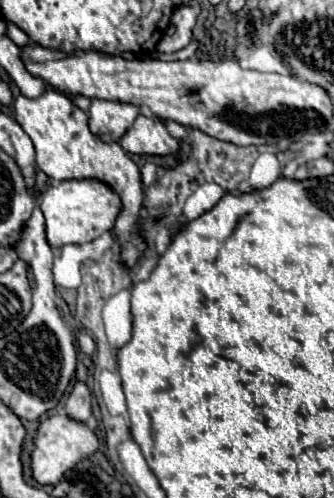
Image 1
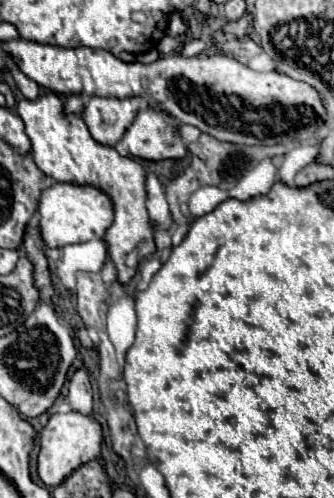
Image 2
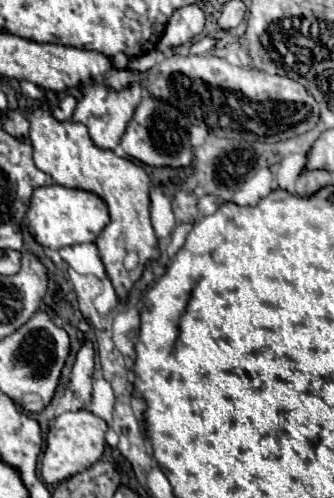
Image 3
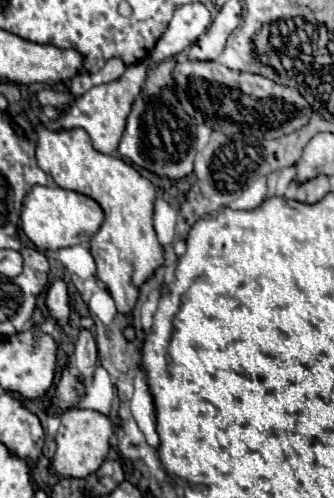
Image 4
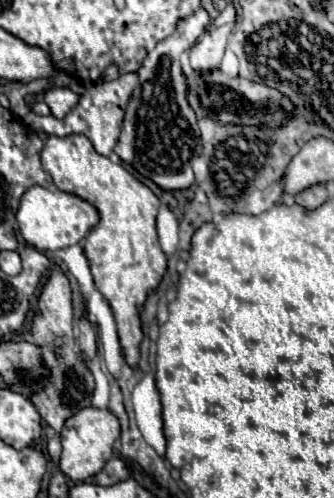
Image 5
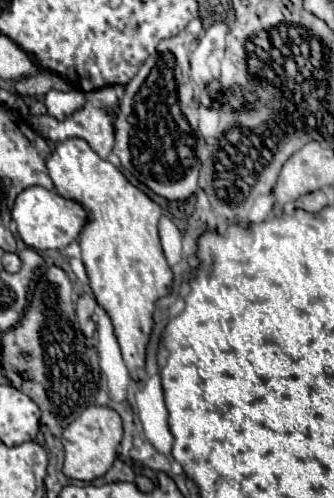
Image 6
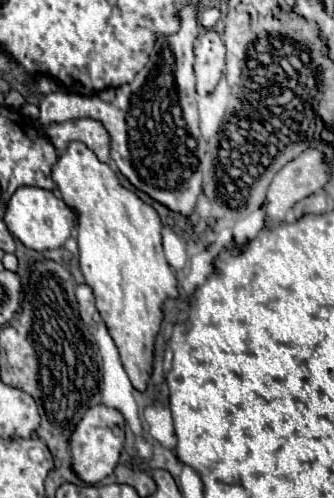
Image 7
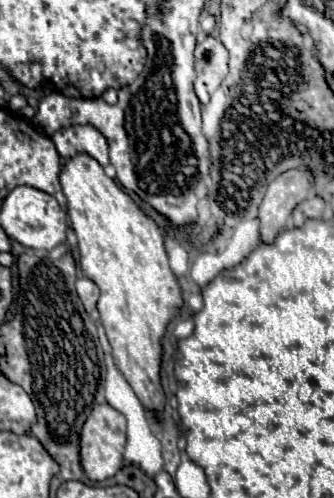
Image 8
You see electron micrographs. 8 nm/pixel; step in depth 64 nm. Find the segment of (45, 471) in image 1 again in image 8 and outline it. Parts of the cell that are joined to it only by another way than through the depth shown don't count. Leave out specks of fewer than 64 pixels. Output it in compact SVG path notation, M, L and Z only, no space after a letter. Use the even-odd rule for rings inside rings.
M110 404L96 406L92 414L88 416L84 428L82 428L82 444L80 444L80 458L84 464L84 472L90 480L102 482L106 478L112 478L124 460L124 448L126 448L126 420L124 414L112 408Z

